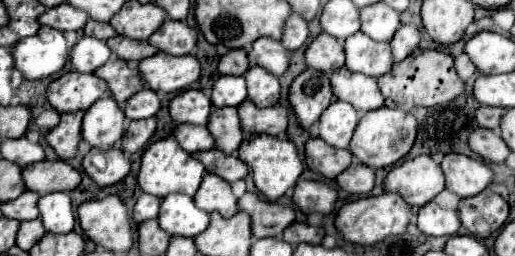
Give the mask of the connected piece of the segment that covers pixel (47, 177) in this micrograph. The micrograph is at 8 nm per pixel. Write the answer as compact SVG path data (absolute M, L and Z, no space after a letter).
M41 160L23 168L27 190L37 194L71 192L81 184L81 174L63 160Z

